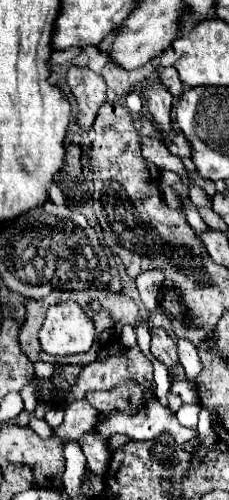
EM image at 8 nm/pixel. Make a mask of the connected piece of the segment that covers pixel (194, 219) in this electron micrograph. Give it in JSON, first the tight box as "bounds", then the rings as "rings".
{"bounds":[180,204,206,232],"rings":[[[182,204],[182,206],[180,206],[180,210],[184,212],[184,216],[188,218],[188,224],[190,224],[196,232],[198,232],[198,230],[200,230],[200,232],[202,232],[202,230],[206,230],[206,222],[200,218],[200,214],[196,212],[196,208],[190,208],[190,206]]]}

